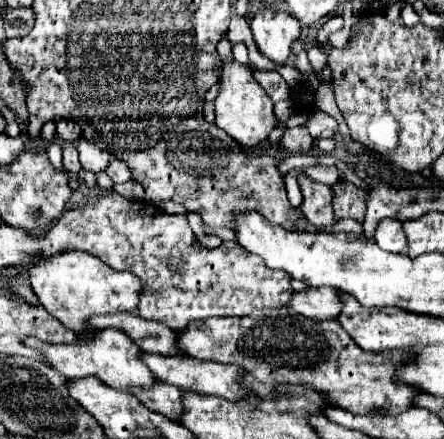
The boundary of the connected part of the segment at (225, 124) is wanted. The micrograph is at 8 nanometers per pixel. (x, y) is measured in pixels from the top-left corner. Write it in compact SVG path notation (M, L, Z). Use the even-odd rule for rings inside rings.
M225 62L221 72L221 92L215 98L215 124L229 132L243 146L261 146L267 142L271 130L277 126L277 118L273 114L273 102L267 92L253 78L251 70L239 62Z

